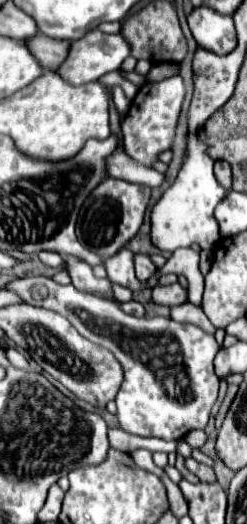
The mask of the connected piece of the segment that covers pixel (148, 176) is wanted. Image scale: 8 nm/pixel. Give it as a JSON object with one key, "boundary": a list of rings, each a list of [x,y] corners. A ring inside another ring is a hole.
{"boundary":[[[115,149],[115,157],[111,159],[111,169],[109,169],[109,177],[115,179],[123,179],[129,183],[137,183],[137,185],[145,185],[149,189],[161,187],[161,183],[165,181],[165,177],[155,171],[155,169],[147,169],[143,165],[135,165],[123,149]]]}

